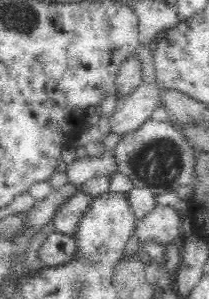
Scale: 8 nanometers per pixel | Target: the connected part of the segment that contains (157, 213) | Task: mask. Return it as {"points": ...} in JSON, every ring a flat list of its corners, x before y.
{"points":[[156,205,143,219,136,221,133,233,142,244,177,242,182,232,181,220,181,214,175,207]]}

